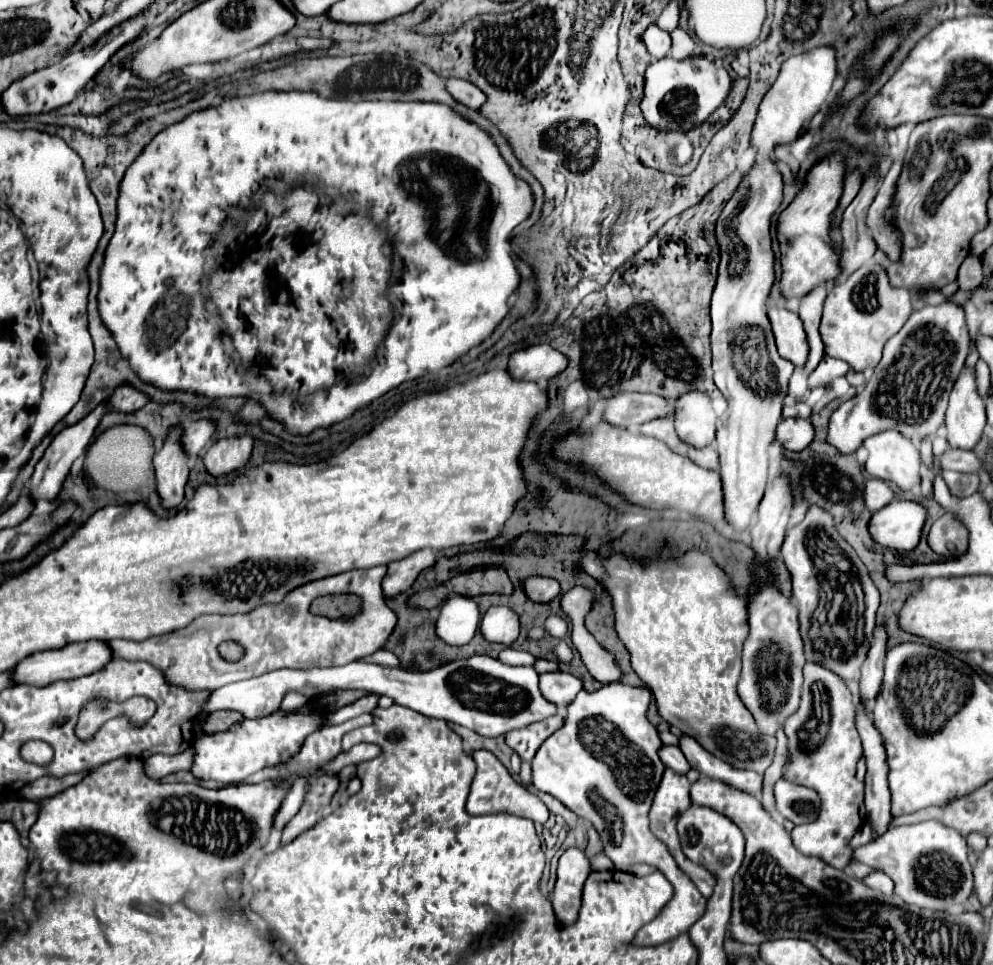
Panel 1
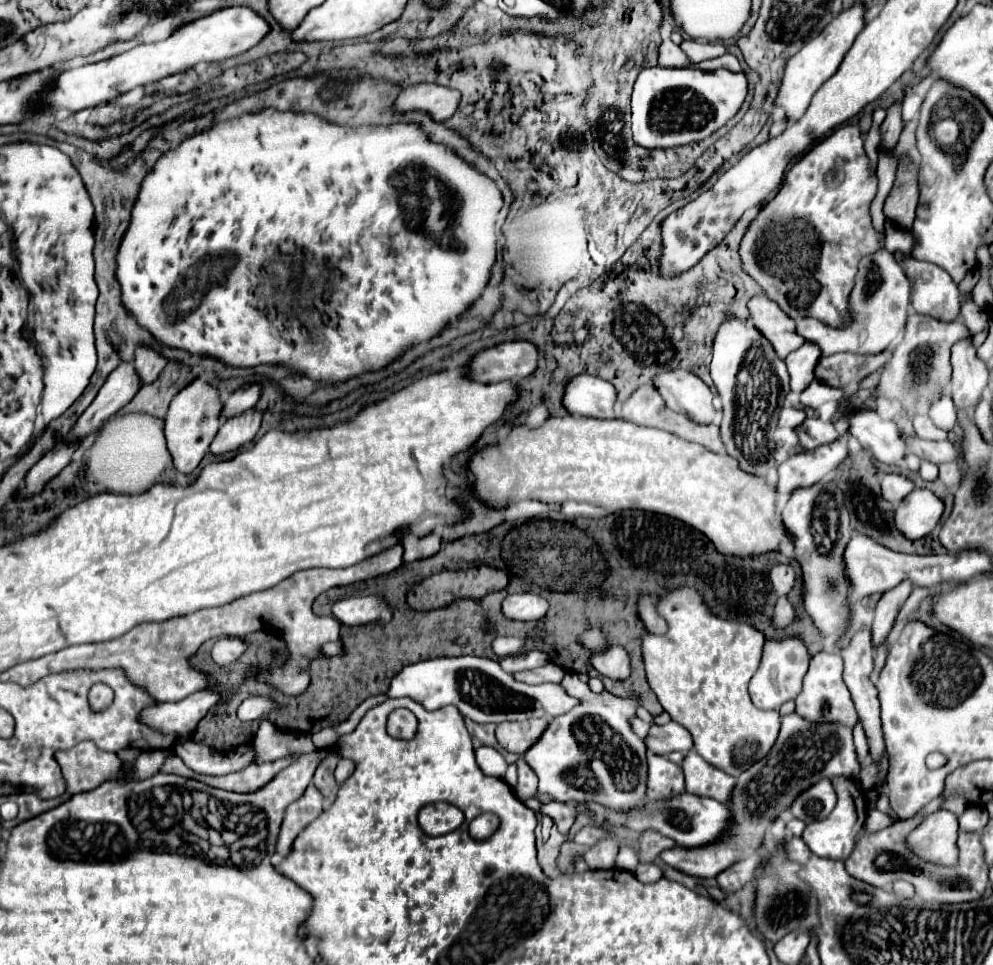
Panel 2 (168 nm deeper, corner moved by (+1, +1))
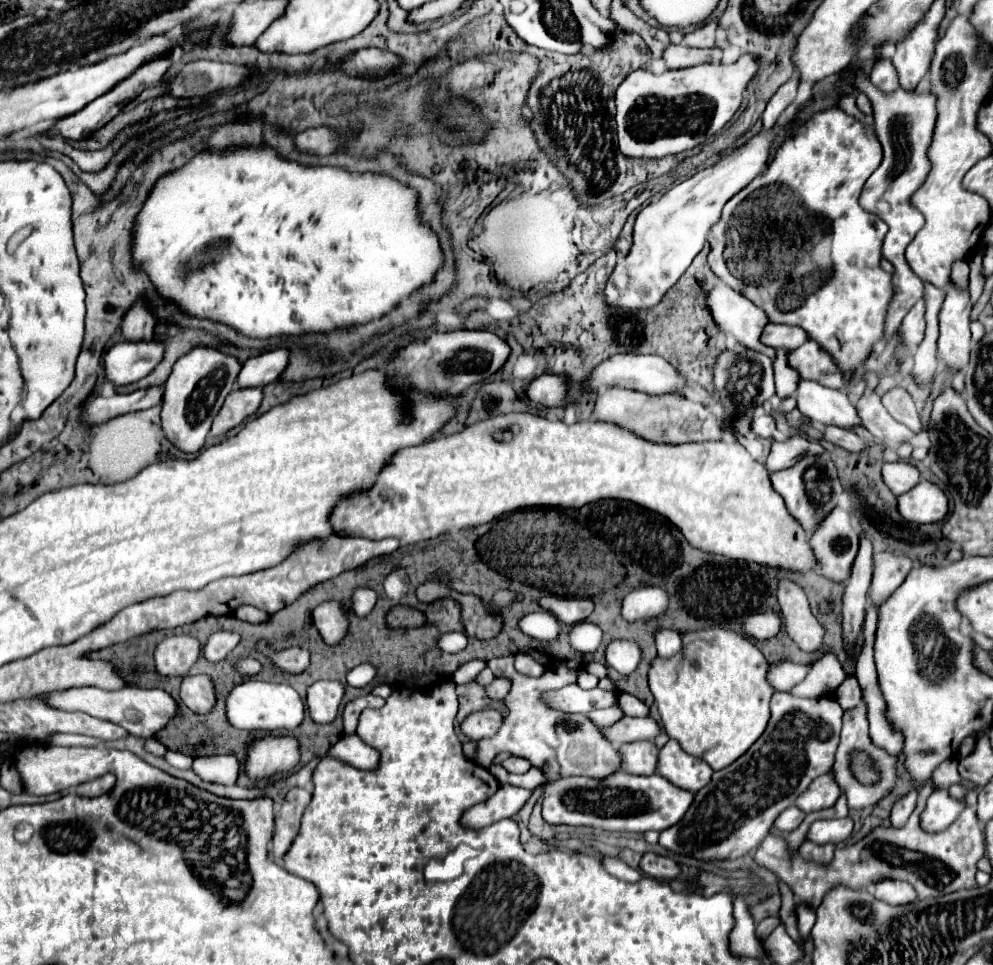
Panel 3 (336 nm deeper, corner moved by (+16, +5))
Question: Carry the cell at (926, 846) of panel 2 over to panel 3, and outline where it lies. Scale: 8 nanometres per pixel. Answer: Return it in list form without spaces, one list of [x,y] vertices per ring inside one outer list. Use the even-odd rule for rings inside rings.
[[[934,790],[920,816],[922,828],[928,832],[940,832],[948,828],[964,808],[966,808],[966,802],[952,798],[948,790],[938,790],[938,792]]]

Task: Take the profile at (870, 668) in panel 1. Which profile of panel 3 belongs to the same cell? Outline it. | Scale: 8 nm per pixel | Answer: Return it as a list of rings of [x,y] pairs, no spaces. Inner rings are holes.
[[[880,550],[874,554],[874,574],[870,586],[870,600],[880,606],[908,576],[912,570],[912,560],[904,554],[892,550]]]

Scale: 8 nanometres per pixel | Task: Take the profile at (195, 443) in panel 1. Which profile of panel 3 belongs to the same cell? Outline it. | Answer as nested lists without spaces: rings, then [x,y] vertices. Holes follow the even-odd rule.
[[[278,348],[248,358],[238,374],[238,384],[242,388],[252,388],[252,386],[266,386],[274,382],[286,370],[288,356],[290,352],[286,348]]]

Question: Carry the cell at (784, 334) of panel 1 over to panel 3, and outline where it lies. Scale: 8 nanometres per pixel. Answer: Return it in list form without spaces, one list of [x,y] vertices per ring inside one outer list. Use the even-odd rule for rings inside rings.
[[[716,284],[708,296],[706,296],[706,306],[716,322],[716,326],[726,334],[726,340],[735,341],[736,343],[750,348],[750,350],[756,350],[756,352],[762,352],[766,354],[768,358],[776,358],[776,350],[774,348],[764,348],[764,344],[760,344],[760,332],[764,330],[764,324],[768,324],[768,316],[764,310],[756,308],[756,304],[752,304],[746,296],[738,294],[736,290],[728,288],[726,284]]]

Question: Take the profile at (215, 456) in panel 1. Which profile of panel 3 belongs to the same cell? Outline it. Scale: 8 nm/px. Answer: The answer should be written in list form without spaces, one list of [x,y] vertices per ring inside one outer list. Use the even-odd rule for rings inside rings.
[[[240,388],[228,394],[228,400],[224,402],[222,410],[218,412],[214,424],[212,424],[212,436],[220,436],[234,426],[238,426],[244,418],[252,416],[260,404],[262,404],[264,392],[262,388]]]

